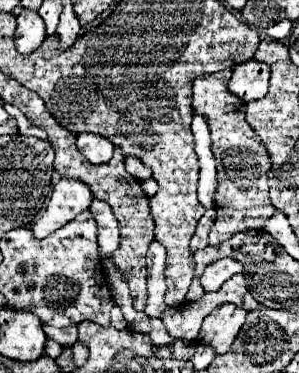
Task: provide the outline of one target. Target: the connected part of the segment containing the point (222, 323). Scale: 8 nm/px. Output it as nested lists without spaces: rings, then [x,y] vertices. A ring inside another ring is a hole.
[[[222,303],[218,305],[202,323],[202,329],[196,337],[198,345],[212,347],[218,355],[226,353],[228,347],[232,345],[234,337],[238,335],[240,327],[244,325],[246,311],[232,305],[232,303]]]

